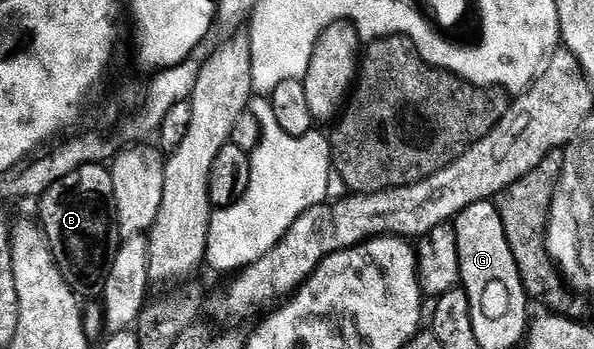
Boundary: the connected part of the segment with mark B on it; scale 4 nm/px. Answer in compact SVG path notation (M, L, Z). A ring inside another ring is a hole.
M105 165L78 167L70 176L65 176L48 188L40 198L42 204L41 229L67 282L78 286L90 286L101 279L108 262L106 241L112 236L112 214L108 209L107 187L110 172ZM78 285L78 286L77 286Z

